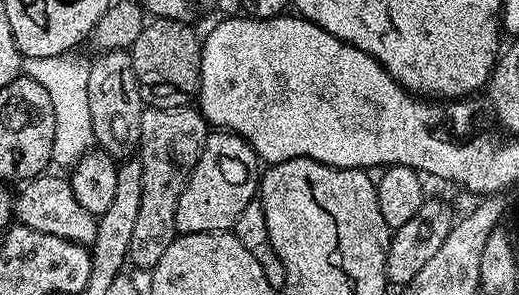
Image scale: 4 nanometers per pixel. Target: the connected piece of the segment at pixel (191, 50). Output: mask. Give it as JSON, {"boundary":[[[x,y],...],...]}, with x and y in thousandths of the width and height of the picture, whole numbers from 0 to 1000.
{"boundary":[[[293,61],[249,163],[268,312],[283,363],[358,363],[382,325],[391,153],[372,95],[341,71]]]}

